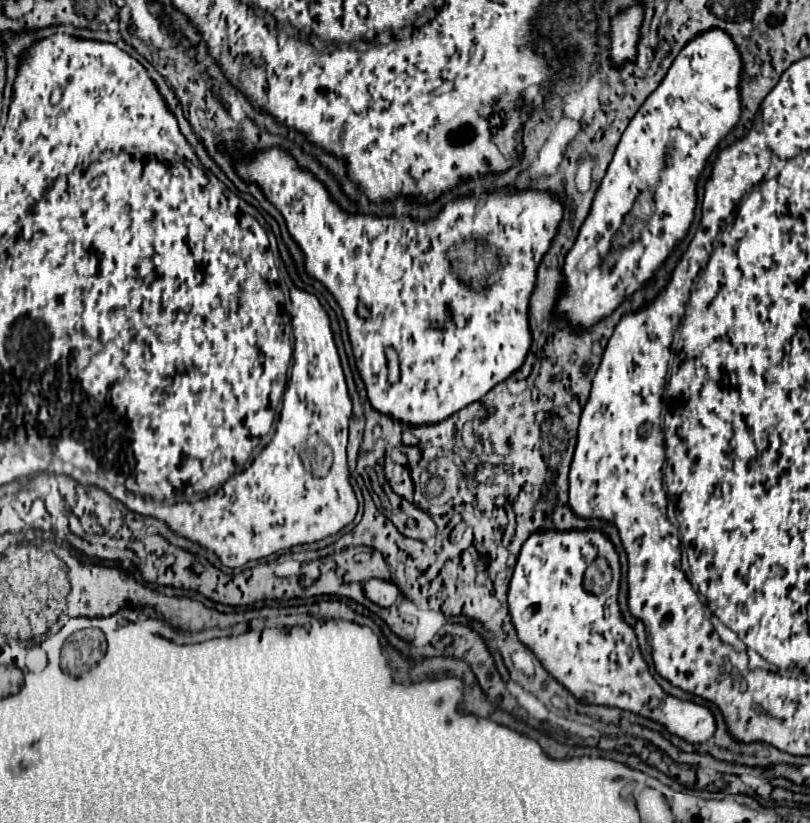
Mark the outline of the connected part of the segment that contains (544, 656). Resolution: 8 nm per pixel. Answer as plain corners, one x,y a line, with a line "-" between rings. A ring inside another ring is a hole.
550,530
550,532
542,532
542,534
532,534
520,550
520,556
518,556
510,586
508,586
508,612
510,612
512,626
518,634
518,640
536,654
536,658
542,662
544,670
550,676
554,676
566,690
570,690
570,694
578,702
630,710
634,714
640,714
644,718
650,718
650,720
662,724
670,734
674,734
690,744
706,742
714,734
714,728
716,728
712,712
706,706
698,706
694,702
686,702
686,700
668,696
658,686
658,682
652,678
652,674
648,672
648,666
638,650
634,630
622,620
618,600
616,600
618,582
620,582
618,554
616,554
612,542
602,532
-
598,556
606,558
608,564
612,564
612,572
614,572
614,582
600,596
586,592
582,586
584,570

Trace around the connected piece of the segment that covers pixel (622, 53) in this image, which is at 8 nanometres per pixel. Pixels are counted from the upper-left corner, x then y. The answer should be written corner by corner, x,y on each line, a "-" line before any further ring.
632,6
620,12
616,18
612,18
612,48
610,56
614,64
622,64
626,60
636,58
636,42
640,36
640,24
642,24
644,8

